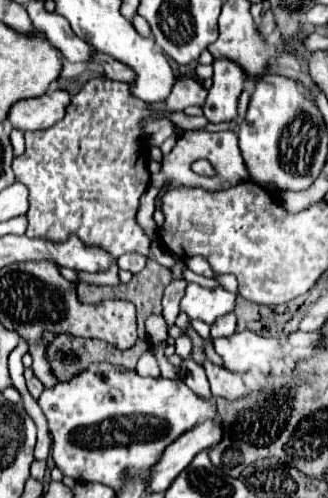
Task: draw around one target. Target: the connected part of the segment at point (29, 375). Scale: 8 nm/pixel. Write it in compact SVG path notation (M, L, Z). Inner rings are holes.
M26 368L24 370L24 376L26 376L26 386L28 386L28 390L30 390L30 394L34 396L34 398L40 398L40 394L42 394L42 384L40 384L40 380L34 376L34 372L30 370L30 368Z

